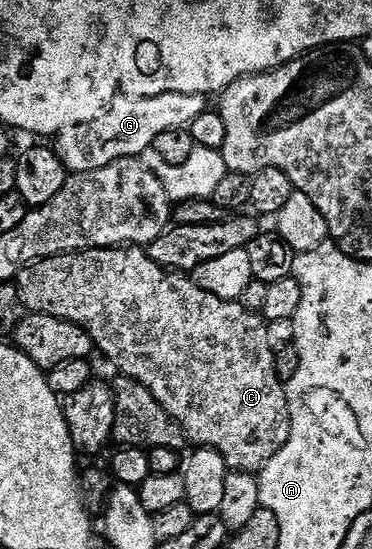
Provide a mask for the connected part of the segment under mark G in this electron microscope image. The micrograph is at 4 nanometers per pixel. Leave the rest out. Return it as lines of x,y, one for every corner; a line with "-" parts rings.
178,92
158,96
121,96
99,118
79,126
67,126
67,130
58,132
55,137
57,157
70,173
99,170
116,160
140,157
141,152
153,147
155,138
159,138
163,130
188,128
199,114
206,112
205,103
206,97
200,94

